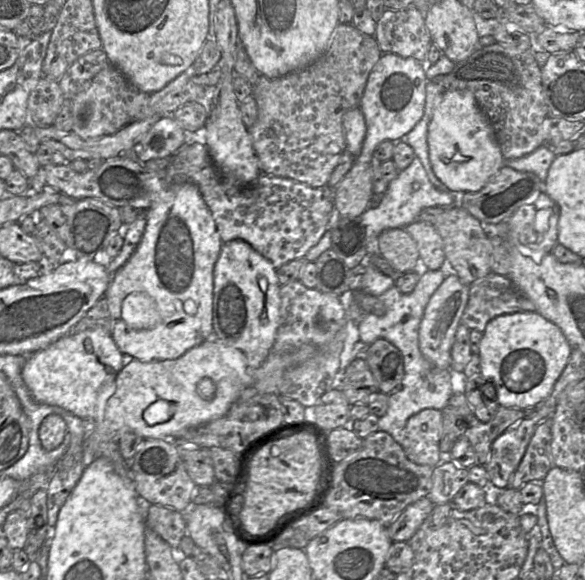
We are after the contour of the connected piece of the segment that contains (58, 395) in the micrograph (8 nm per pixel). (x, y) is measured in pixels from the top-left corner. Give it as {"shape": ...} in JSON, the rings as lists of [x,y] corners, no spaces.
{"shape":[[[90,329],[67,334],[48,347],[28,355],[21,375],[36,402],[61,407],[81,419],[92,422],[100,390],[104,385],[115,382],[116,375],[124,367],[122,360],[123,353],[106,330]]]}

